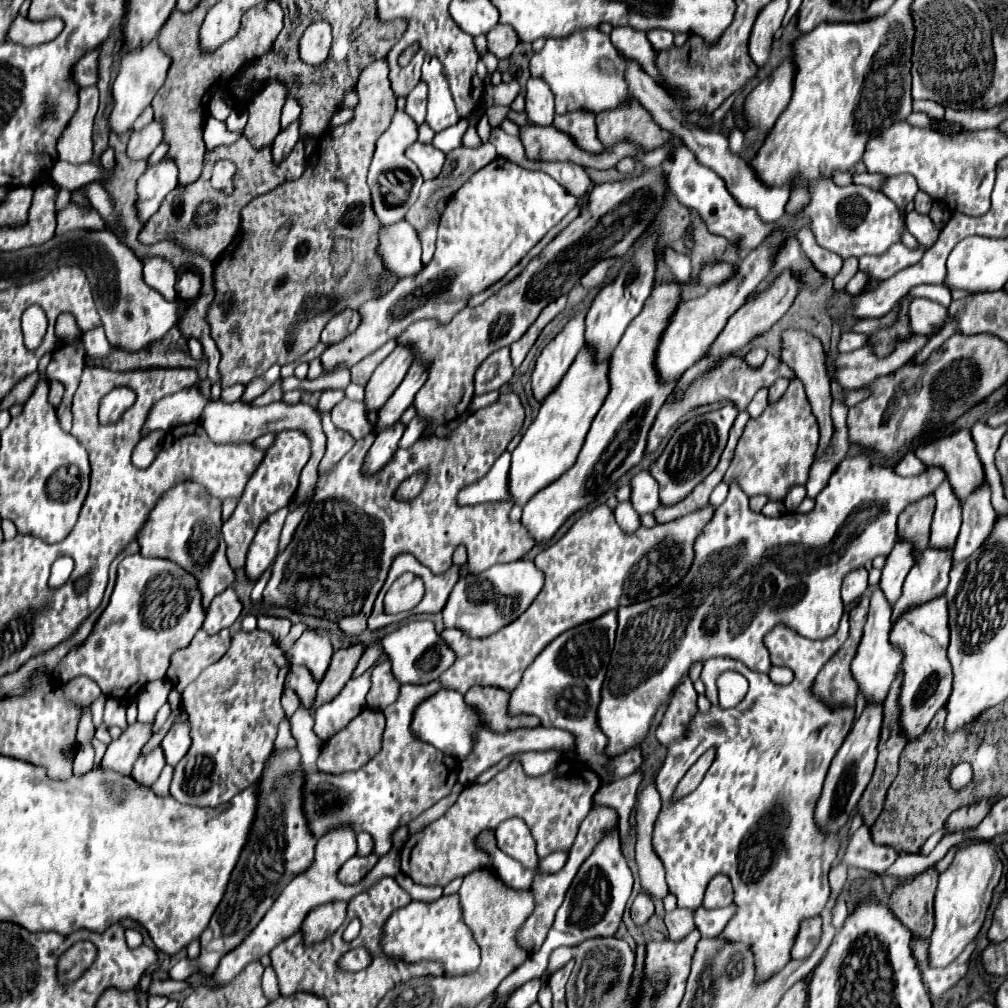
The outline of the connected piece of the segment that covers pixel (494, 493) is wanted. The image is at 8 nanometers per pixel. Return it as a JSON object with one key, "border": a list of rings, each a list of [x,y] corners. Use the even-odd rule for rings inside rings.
{"border":[[[505,451],[490,468],[490,472],[478,480],[476,484],[470,484],[460,490],[456,496],[458,506],[476,506],[486,502],[506,502],[510,500],[508,492],[508,468],[511,464],[511,453]]]}

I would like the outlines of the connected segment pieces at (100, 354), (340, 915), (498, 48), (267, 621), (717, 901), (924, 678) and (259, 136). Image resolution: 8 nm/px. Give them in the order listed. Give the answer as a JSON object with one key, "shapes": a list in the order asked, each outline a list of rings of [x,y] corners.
{"shapes":[[[[102,328],[86,332],[82,342],[84,342],[84,358],[86,360],[104,360],[104,358],[108,358],[110,344],[108,344]]],[[[330,902],[326,906],[314,908],[302,924],[304,942],[306,944],[322,942],[344,922],[344,918],[346,918],[346,902]]],[[[498,24],[498,28],[494,28],[486,34],[486,38],[488,38],[488,50],[500,60],[508,58],[518,44],[518,36],[516,36],[514,28],[510,28],[506,24]]],[[[260,614],[260,630],[266,630],[274,636],[274,640],[282,640],[290,632],[290,620],[286,618],[276,618],[276,616],[264,616]]],[[[716,876],[710,880],[706,894],[702,901],[702,907],[706,910],[714,908],[724,908],[733,902],[734,892],[732,884],[726,876]]],[[[946,596],[934,598],[926,604],[918,604],[908,608],[892,626],[890,640],[902,648],[904,660],[904,684],[900,692],[900,726],[908,738],[920,736],[926,730],[926,724],[932,720],[932,716],[944,708],[948,702],[950,690],[952,690],[952,666],[946,658],[948,648],[948,608],[946,608]]],[[[278,76],[270,79],[265,89],[248,106],[248,122],[244,136],[254,148],[272,144],[280,132],[280,110],[286,102],[288,88]]]]}

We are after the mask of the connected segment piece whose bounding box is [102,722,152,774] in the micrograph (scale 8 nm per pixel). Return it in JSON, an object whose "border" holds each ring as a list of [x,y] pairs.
{"border":[[[132,724],[128,726],[118,740],[112,740],[104,758],[102,758],[102,766],[106,768],[114,768],[116,772],[132,772],[132,766],[136,762],[136,758],[140,758],[144,744],[150,740],[152,736],[152,724]]]}

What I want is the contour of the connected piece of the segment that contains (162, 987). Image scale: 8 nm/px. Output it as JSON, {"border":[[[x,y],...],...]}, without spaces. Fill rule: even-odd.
{"border":[[[158,980],[150,984],[150,994],[160,994],[160,996],[168,996],[172,992],[182,992],[186,988],[192,988],[192,984],[186,982],[174,982],[174,980]]]}

